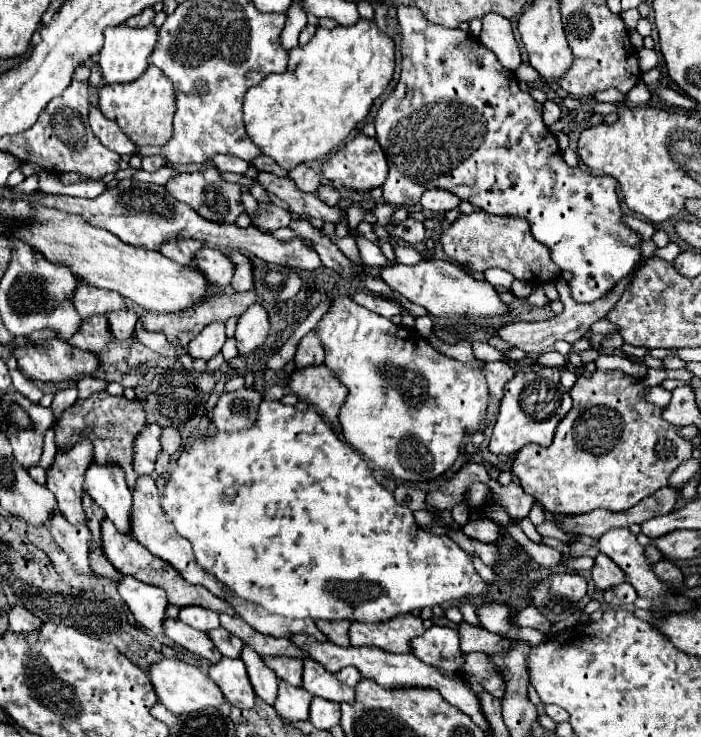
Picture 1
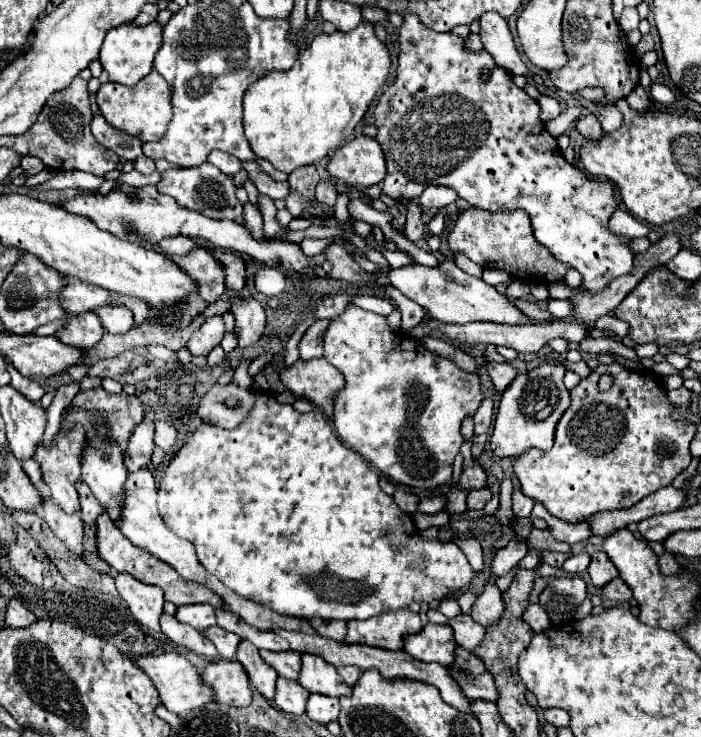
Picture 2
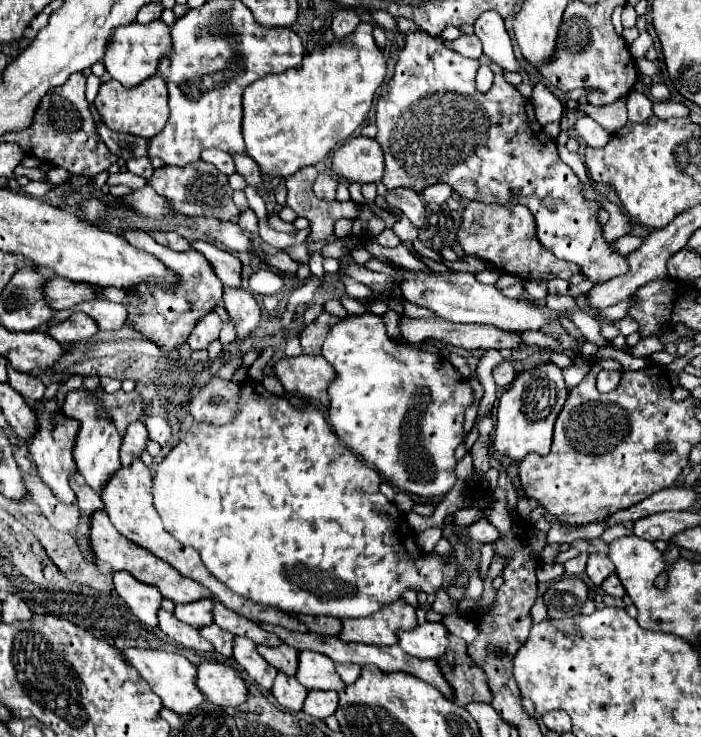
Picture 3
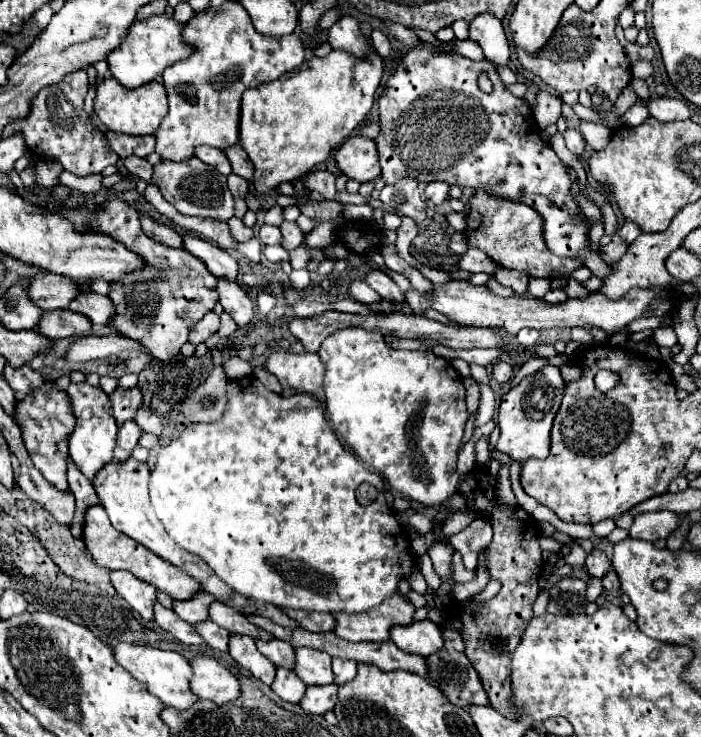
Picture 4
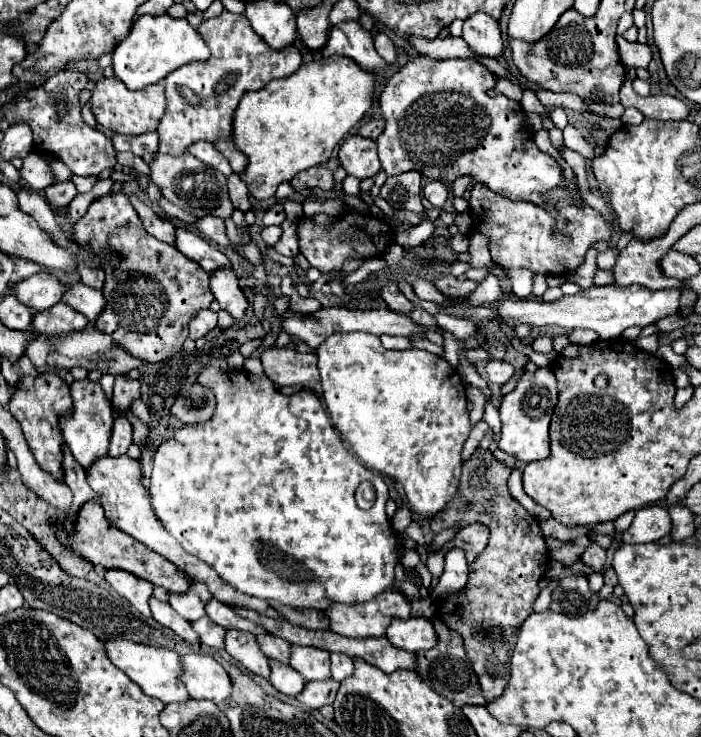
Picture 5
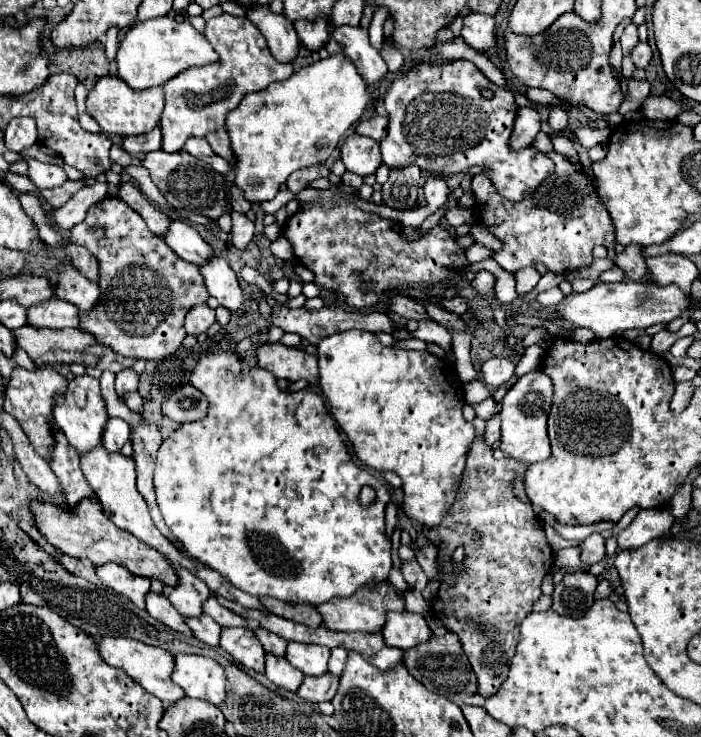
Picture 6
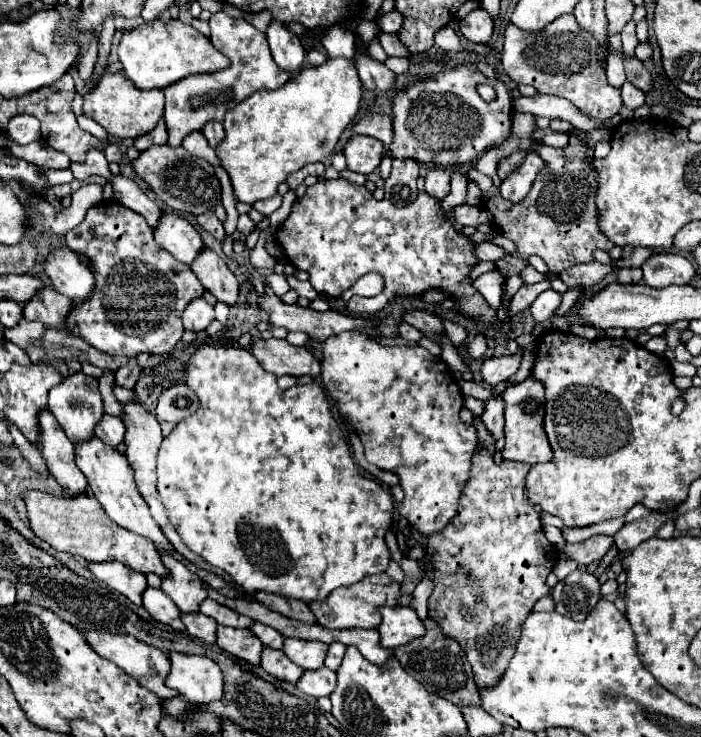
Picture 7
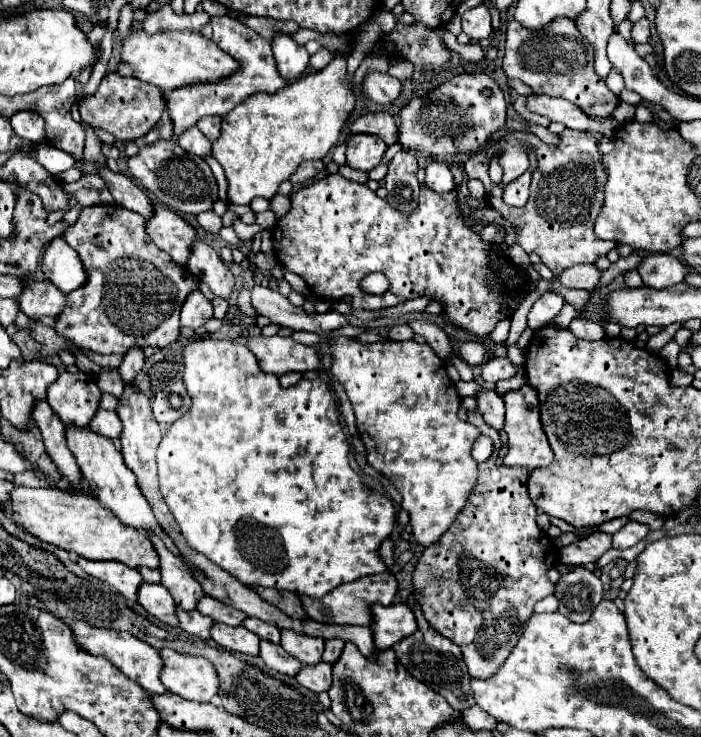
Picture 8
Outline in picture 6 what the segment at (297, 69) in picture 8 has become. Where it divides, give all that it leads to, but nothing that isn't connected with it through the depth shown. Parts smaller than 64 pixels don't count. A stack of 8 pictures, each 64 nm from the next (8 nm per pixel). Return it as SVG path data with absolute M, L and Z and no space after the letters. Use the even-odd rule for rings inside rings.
M270 6L250 8L246 16L266 38L274 58L278 58L280 62L290 62L296 58L300 42L292 20L288 20L282 12L272 12Z

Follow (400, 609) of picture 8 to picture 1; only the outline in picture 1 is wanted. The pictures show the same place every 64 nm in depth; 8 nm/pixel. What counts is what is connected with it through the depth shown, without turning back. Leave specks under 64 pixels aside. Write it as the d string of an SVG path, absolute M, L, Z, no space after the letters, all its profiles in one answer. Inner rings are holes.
M432 626L422 636L414 638L412 654L416 654L424 664L436 666L446 672L456 672L456 668L464 664L460 636L456 630L446 626Z

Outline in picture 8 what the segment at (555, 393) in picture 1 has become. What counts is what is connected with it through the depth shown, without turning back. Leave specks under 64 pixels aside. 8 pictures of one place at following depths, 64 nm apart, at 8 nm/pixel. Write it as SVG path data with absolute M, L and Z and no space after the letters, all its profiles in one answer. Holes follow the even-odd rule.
M524 384L518 390L506 392L504 402L506 402L504 432L508 436L508 452L504 456L504 464L506 466L526 466L526 468L548 466L554 460L554 452L540 424L540 400L538 400L536 388L532 388L530 384Z

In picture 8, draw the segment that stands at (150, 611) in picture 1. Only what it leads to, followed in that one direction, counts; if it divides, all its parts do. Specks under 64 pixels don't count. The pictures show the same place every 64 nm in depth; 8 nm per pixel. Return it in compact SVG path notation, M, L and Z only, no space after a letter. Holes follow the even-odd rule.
M78 558L78 564L90 576L96 576L98 580L108 582L122 596L136 602L136 592L138 592L140 584L144 582L136 568L128 568L128 566L116 564L116 562L92 562L92 560L84 560L84 558Z

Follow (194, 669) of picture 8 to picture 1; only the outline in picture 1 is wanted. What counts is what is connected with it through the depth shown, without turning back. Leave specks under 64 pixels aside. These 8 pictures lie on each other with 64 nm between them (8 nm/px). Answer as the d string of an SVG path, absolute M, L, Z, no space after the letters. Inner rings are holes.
M222 658L218 664L210 666L208 674L224 692L226 700L236 708L252 708L256 702L256 692L248 680L242 660Z

